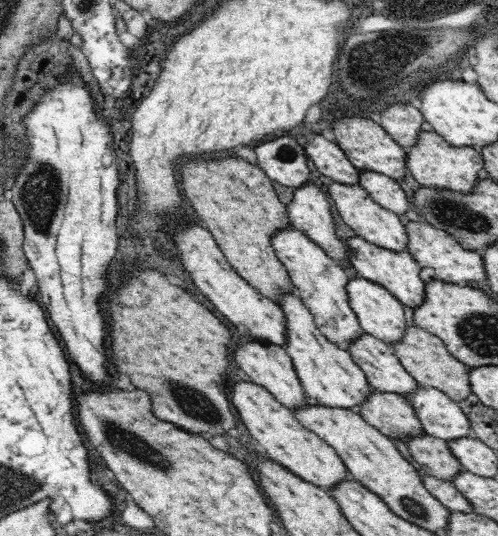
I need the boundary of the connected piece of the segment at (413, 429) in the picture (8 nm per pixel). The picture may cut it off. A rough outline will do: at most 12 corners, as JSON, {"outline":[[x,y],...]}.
{"outline":[[372,390],[356,413],[390,438],[426,434],[400,394]]}

